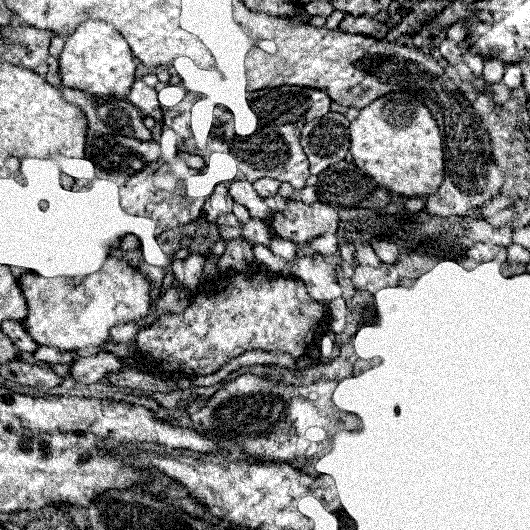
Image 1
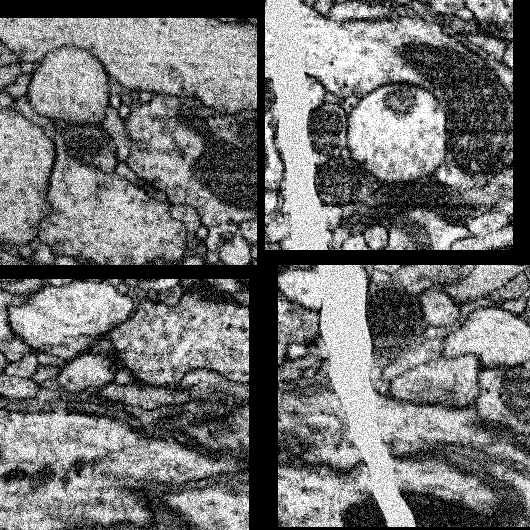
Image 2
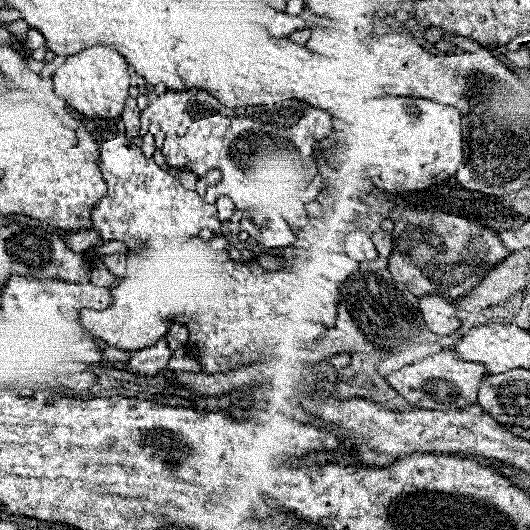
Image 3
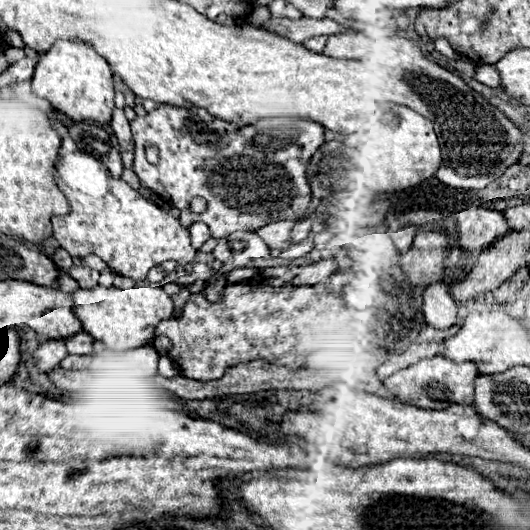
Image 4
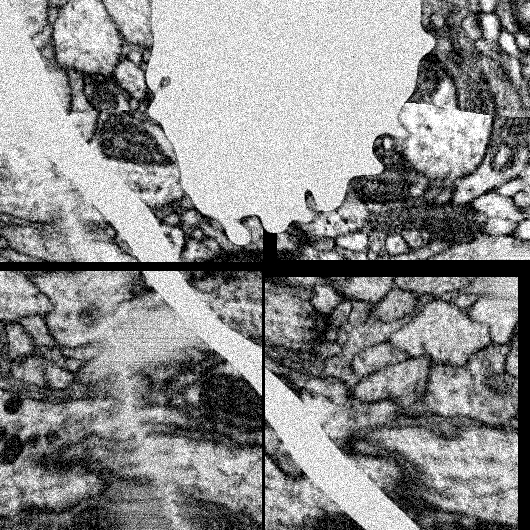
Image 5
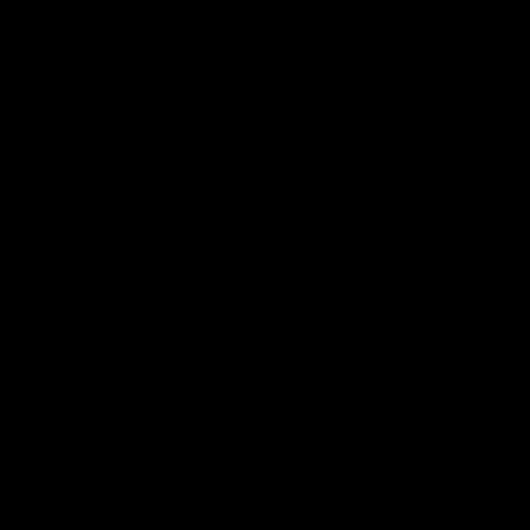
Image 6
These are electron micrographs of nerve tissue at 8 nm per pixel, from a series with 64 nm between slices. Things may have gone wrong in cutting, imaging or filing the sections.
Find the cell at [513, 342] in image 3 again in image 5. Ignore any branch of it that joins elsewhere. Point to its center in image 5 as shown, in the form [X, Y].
[443, 329]

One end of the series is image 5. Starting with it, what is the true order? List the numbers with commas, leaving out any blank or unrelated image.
5, 1, 2, 4, 3

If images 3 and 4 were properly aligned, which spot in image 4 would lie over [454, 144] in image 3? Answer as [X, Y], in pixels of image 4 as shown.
[433, 146]

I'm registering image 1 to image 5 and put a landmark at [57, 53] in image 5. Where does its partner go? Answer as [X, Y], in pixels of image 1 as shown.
[64, 77]

